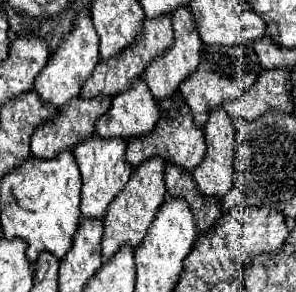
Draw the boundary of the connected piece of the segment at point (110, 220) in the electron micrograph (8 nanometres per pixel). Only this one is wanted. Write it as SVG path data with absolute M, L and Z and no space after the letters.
M153 157L153 159L145 159L139 167L135 167L131 179L127 181L125 189L121 191L121 195L117 195L109 207L107 207L107 215L103 219L105 223L105 233L103 233L103 259L111 259L123 243L129 243L131 247L137 247L141 243L141 239L145 237L157 209L161 207L161 203L165 201L165 181L163 181L163 169L165 169L165 161L161 157Z

